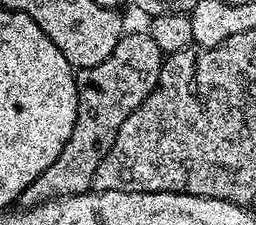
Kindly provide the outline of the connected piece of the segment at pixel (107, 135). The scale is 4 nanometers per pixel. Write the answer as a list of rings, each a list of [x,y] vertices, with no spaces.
[[[140,29],[131,35],[121,35],[118,45],[114,45],[114,53],[93,67],[85,67],[75,72],[76,96],[78,97],[78,113],[74,121],[74,129],[70,133],[70,141],[54,157],[54,165],[46,169],[21,193],[18,200],[21,208],[37,207],[51,199],[64,199],[67,195],[86,195],[93,190],[100,174],[102,157],[110,153],[110,145],[118,137],[118,129],[122,129],[122,121],[146,101],[146,97],[156,88],[160,76],[160,66],[165,56],[154,45],[147,30]]]

